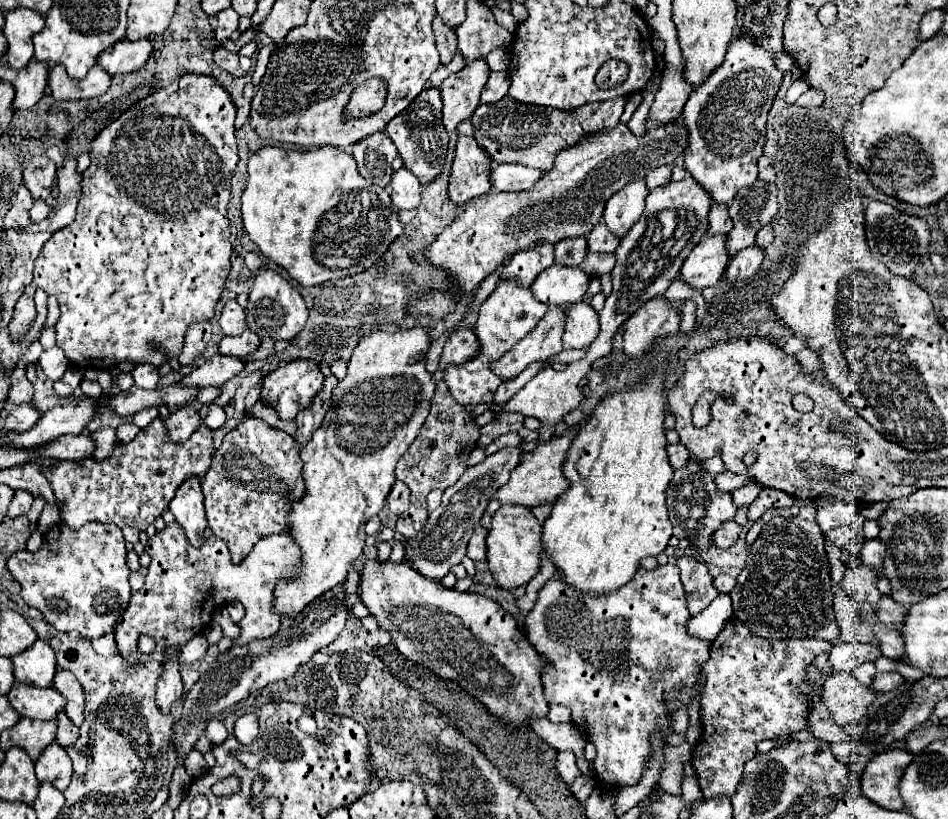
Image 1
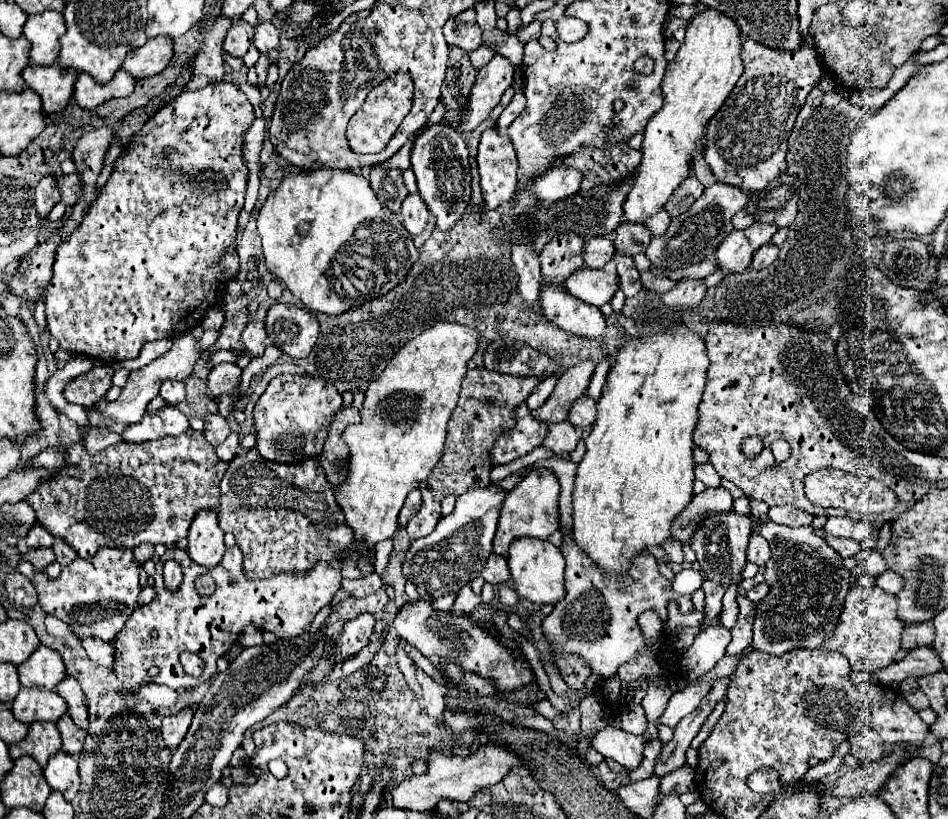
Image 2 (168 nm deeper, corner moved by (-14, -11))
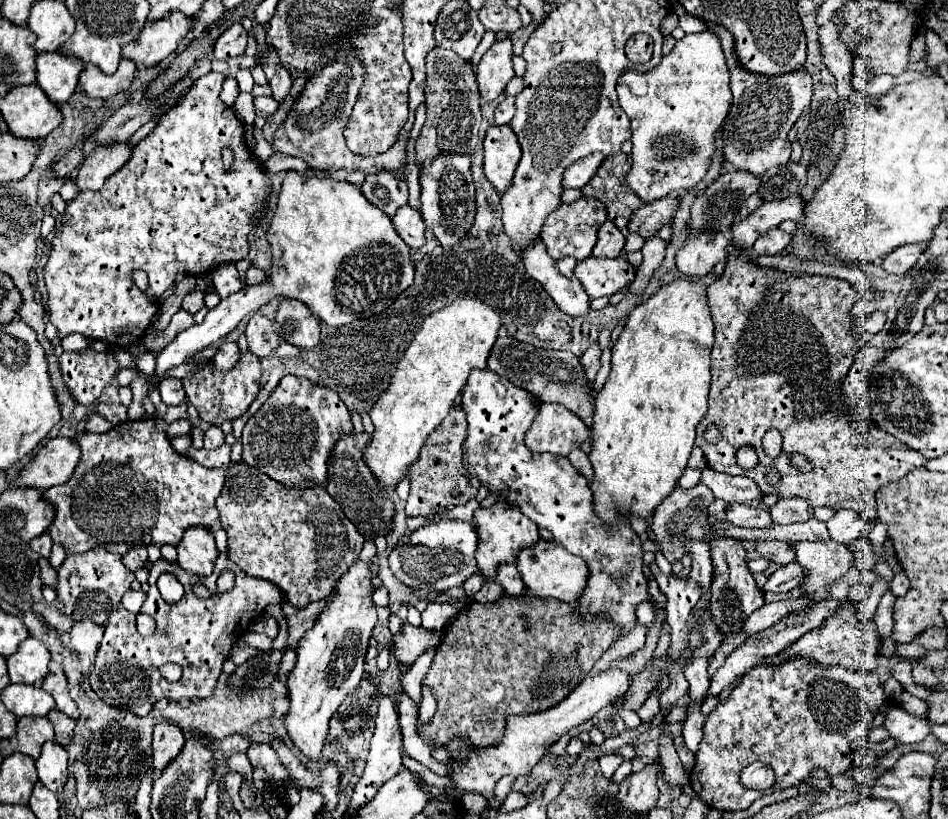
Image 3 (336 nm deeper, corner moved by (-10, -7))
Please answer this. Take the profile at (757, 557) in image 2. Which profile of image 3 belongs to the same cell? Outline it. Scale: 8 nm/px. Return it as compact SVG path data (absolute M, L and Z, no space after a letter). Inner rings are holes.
M757 541L757 551L771 559L773 563L781 563L787 565L791 561L795 561L795 551L791 551L791 543L783 543L783 541Z

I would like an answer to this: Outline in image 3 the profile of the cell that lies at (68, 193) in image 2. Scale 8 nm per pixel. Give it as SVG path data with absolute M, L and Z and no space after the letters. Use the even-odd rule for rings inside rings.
M113 143L113 145L101 145L91 151L89 157L85 157L75 185L79 189L99 189L111 177L119 167L123 167L131 159L133 147L129 143Z

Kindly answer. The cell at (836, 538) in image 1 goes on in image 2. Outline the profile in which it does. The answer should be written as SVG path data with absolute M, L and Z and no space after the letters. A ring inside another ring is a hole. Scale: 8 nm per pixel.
M817 529L819 535L823 535L827 539L827 543L845 559L845 557L853 557L861 551L861 543L855 543L853 539L843 539L843 537L831 537L827 535L823 529Z

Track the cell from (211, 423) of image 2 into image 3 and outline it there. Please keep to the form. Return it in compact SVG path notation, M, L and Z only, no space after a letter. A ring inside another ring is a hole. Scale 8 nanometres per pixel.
M211 425L209 431L205 433L205 449L217 449L223 445L223 441L225 441L223 431L217 425Z

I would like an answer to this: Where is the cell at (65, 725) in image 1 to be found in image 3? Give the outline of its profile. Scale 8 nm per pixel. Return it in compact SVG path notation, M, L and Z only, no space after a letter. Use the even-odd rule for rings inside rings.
M51 709L51 713L47 715L53 723L53 729L55 729L55 741L61 745L61 747L67 747L71 737L73 737L73 727L75 727L75 721L69 719L67 715L63 715L61 711L57 709Z

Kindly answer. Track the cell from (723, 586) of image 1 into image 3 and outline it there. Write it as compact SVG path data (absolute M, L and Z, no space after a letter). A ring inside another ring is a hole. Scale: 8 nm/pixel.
M789 563L789 565L783 565L779 567L767 581L765 585L765 591L771 591L771 593L781 593L781 591L791 591L795 587L799 587L805 579L805 571L803 567L799 567L797 563Z

